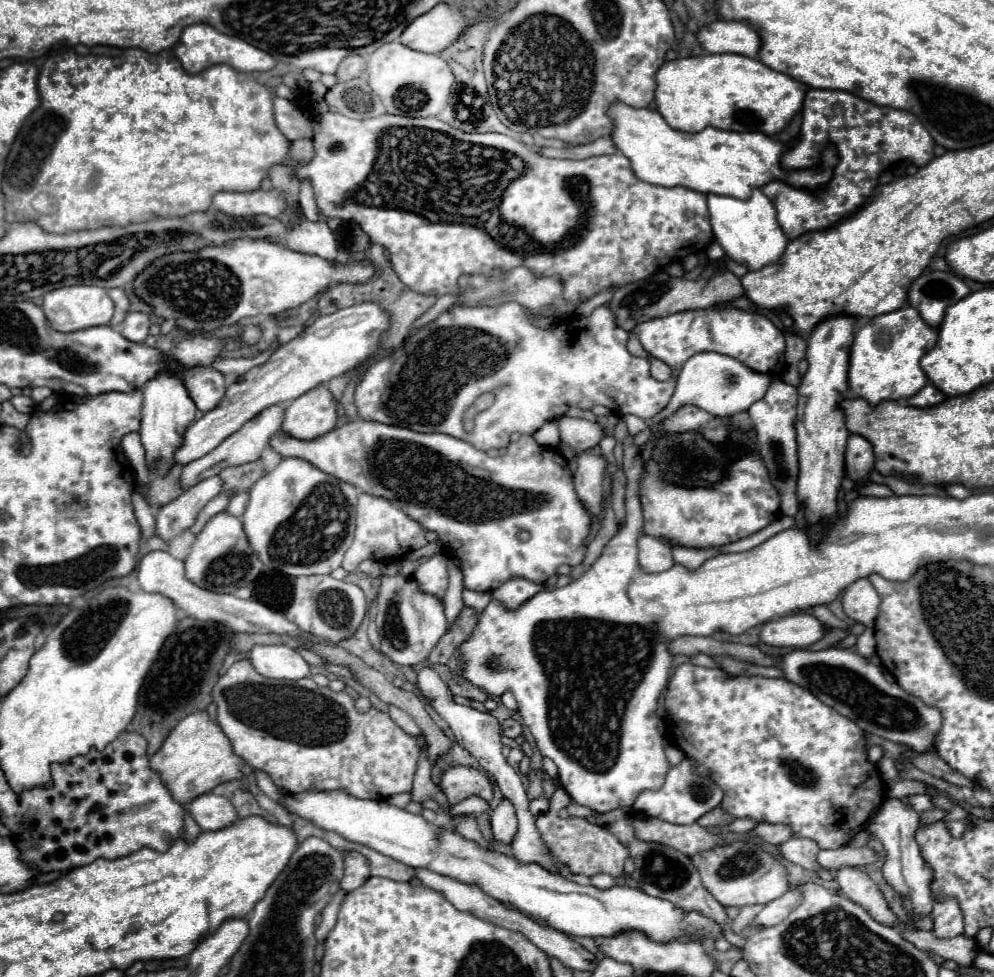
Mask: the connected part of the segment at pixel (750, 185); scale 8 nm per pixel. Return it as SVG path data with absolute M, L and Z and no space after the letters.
M611 102L607 114L613 120L611 140L615 148L629 158L633 174L639 180L657 186L685 186L701 194L723 194L745 200L751 196L753 188L761 188L771 180L785 180L793 186L817 190L829 182L831 170L837 164L837 152L829 146L823 152L821 168L785 172L779 166L779 160L789 144L761 132L731 132L707 126L701 132L689 134L671 128L655 108L633 108L623 102Z

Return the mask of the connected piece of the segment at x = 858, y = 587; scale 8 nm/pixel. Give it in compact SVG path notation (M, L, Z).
M861 578L853 582L845 592L843 592L843 610L849 618L855 622L865 624L867 628L873 628L877 610L879 610L881 598L871 586L867 578Z

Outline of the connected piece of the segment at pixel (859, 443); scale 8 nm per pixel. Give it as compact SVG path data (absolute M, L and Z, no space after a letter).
M849 434L847 450L845 450L847 476L861 486L867 474L873 470L873 464L875 464L875 456L873 456L873 446L869 444L869 440L865 440L859 434Z

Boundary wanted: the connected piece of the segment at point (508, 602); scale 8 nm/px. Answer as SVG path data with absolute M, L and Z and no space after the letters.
M511 578L509 582L505 582L503 586L499 586L497 590L491 592L491 596L499 602L503 602L507 608L517 608L521 606L525 600L529 600L531 596L535 596L543 586L529 582L525 578Z

